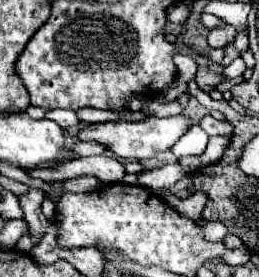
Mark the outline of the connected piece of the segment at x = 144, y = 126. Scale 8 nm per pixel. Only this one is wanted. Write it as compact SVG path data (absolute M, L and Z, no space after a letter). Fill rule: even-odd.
M170 116L170 118L144 118L138 122L126 122L126 120L116 120L116 122L102 122L102 124L88 124L84 126L76 136L82 142L98 142L106 146L110 152L114 152L120 158L136 158L144 160L150 158L158 152L170 150L174 142L190 128L190 118L186 116Z

